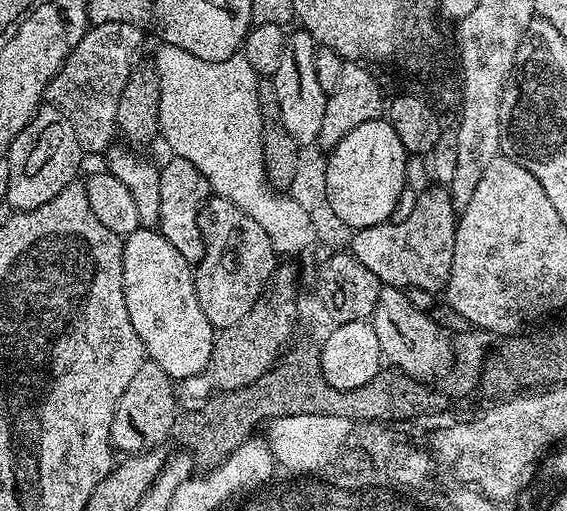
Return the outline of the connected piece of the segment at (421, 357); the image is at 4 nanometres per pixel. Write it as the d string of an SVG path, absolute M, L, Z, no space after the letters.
M384 285L376 301L372 322L376 329L376 338L380 340L382 358L391 368L410 375L414 379L434 381L437 375L445 373L456 359L455 348L450 348L446 335L430 320L427 312L416 309L408 301L406 291L400 287Z

